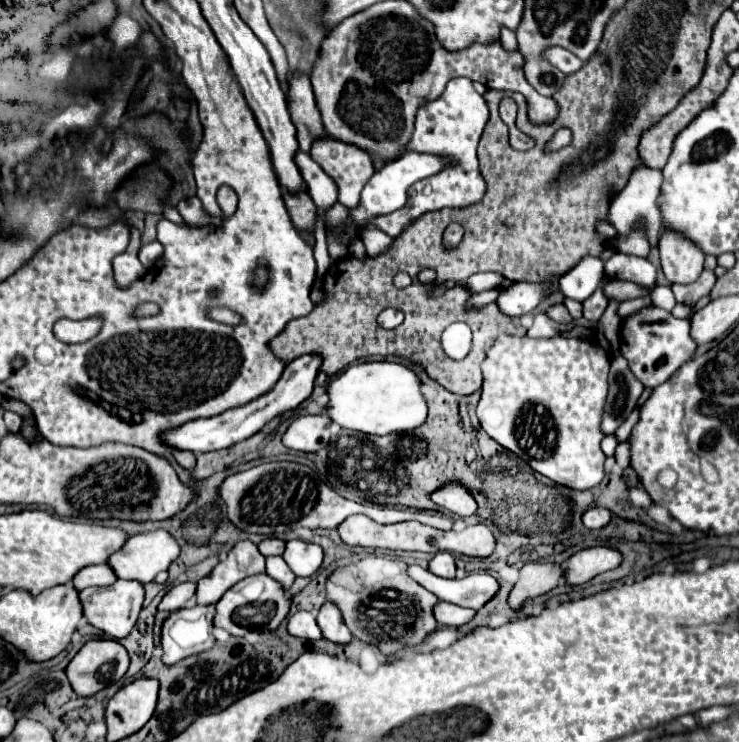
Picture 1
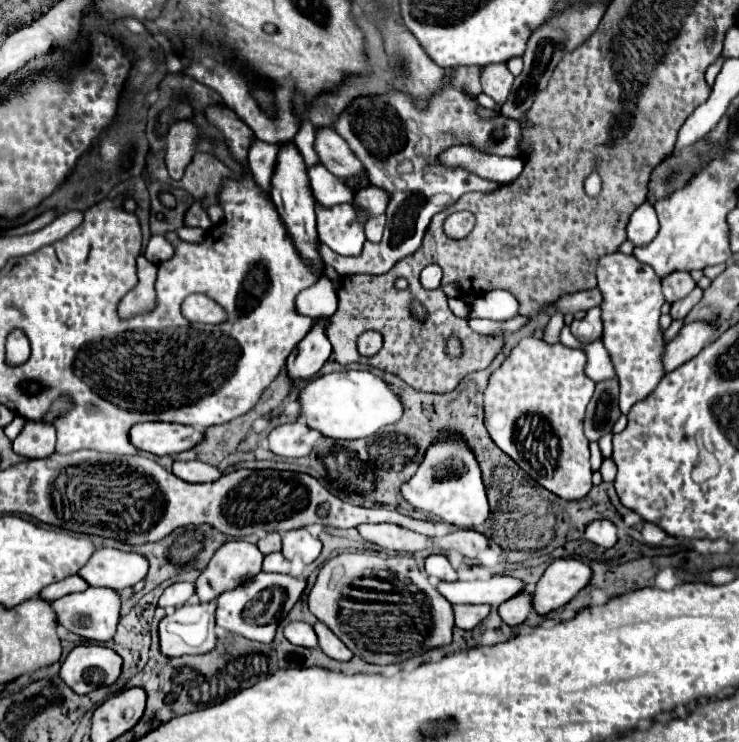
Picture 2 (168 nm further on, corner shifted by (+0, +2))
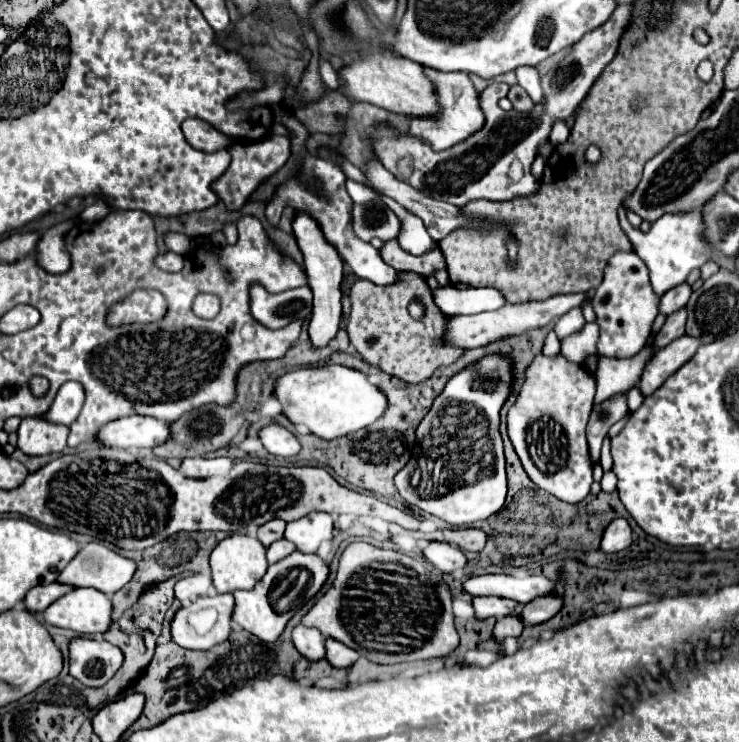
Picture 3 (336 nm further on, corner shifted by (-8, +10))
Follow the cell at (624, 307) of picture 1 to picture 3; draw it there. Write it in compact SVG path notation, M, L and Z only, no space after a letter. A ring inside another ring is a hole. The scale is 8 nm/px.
M586 322L582 330L566 336L562 340L562 354L572 362L584 362L588 356L596 356L596 344L600 338L600 328L596 322Z

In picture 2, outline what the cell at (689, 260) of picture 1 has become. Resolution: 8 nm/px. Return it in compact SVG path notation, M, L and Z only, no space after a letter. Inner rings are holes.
M674 272L672 276L666 276L662 280L664 300L668 304L672 304L676 300L682 300L684 296L688 296L694 290L694 286L696 286L696 282L690 278L688 272Z

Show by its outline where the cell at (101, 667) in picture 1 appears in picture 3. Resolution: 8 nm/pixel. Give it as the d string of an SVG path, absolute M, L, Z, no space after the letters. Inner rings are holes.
M74 638L70 642L70 674L84 686L104 686L124 664L124 654L106 640Z

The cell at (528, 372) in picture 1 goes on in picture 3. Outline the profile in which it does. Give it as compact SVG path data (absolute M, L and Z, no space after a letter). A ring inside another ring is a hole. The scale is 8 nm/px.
M542 352L532 358L524 376L518 398L506 416L508 436L532 482L558 500L576 504L590 494L594 482L590 448L584 432L596 394L594 376L582 364L574 364L562 354L546 356Z

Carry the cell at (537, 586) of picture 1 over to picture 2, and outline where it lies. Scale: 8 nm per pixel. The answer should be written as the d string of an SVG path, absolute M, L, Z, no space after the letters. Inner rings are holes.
M520 592L512 600L498 606L498 616L508 626L522 624L530 612L532 612L532 594L530 592Z

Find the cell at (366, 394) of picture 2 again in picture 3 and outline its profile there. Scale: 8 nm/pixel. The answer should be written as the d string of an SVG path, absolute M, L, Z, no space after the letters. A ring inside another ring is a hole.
M340 364L302 368L284 374L276 380L276 398L282 402L284 419L278 417L275 422L288 428L301 446L302 436L316 434L326 440L342 438L366 428L388 410L386 394L378 386L368 382L368 376L364 372Z

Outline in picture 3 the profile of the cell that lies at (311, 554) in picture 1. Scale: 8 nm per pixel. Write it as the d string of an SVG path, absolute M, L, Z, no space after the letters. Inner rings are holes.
M312 512L286 526L286 538L304 554L314 554L318 546L332 538L332 516L326 512Z

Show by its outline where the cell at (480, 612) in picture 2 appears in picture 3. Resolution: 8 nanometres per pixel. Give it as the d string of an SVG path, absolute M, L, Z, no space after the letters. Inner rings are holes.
M476 596L472 598L472 606L476 610L476 618L478 620L486 620L486 618L500 618L506 616L508 612L512 612L512 608L516 608L518 602L512 602L508 598L498 598L498 596Z

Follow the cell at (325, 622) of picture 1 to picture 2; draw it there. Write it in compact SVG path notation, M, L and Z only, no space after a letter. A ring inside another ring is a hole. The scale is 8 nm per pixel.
M318 622L318 624L314 626L314 630L316 630L316 636L318 636L318 640L320 640L322 652L324 652L326 656L330 656L332 660L346 662L346 660L350 660L350 658L354 656L348 648L344 648L344 644L336 638L336 634L332 634L332 630L328 630L322 622Z

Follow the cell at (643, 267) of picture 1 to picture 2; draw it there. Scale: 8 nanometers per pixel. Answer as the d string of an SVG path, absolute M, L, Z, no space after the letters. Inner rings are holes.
M614 252L600 258L596 266L596 280L598 290L602 294L600 310L604 322L602 342L612 358L614 370L620 380L620 410L628 414L628 410L644 400L664 376L662 370L662 332L658 326L660 308L665 303L662 294L661 279L652 272L648 264L638 262L634 256Z

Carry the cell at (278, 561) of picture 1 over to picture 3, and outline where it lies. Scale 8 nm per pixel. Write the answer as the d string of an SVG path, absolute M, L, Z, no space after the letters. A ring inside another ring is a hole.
M286 538L278 540L278 542L276 542L276 544L272 544L272 546L268 548L268 552L266 552L266 558L268 558L268 564L274 564L274 562L280 562L282 558L290 556L290 554L292 554L294 550L296 550L296 546L294 546L292 542L288 542Z

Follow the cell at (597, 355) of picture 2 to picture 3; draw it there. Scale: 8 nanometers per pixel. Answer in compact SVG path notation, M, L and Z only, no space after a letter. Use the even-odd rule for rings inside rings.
M648 344L632 358L604 358L598 356L596 364L596 384L598 392L594 402L606 400L606 396L612 396L616 392L628 392L628 388L634 388L644 372L646 362L655 354L653 344Z

